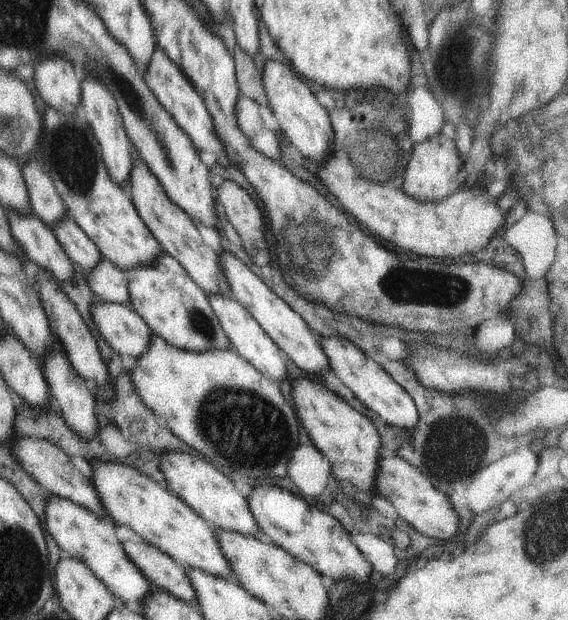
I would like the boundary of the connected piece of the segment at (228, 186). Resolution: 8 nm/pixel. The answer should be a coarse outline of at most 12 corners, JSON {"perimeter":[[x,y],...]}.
{"perimeter":[[226,179],[216,206],[247,256],[270,265],[264,213],[246,190]]}

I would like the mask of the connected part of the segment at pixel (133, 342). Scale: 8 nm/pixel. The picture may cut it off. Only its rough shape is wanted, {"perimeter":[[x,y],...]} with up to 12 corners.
{"perimeter":[[95,301],[90,314],[126,361],[148,352],[154,332],[130,305]]}

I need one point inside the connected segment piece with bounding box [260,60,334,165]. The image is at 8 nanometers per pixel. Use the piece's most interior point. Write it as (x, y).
(302, 118)

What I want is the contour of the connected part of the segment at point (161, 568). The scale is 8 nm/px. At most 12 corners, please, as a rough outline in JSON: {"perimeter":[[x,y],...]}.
{"perimeter":[[120,542],[153,586],[196,601],[190,570],[148,542]]}

